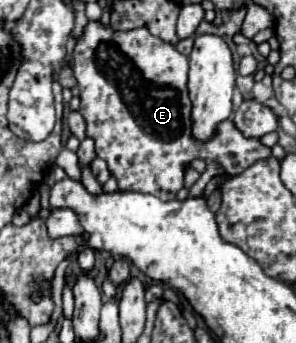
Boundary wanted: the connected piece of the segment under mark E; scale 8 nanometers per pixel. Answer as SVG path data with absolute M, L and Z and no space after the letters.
M99 20L95 22L87 22L81 38L77 40L77 46L73 50L73 72L75 72L75 78L77 78L77 84L79 84L79 90L81 90L81 114L87 122L87 134L95 140L95 152L99 158L103 158L107 164L109 164L109 170L111 174L117 178L119 182L119 188L121 190L133 190L133 192L147 192L147 194L153 194L161 200L171 200L175 198L175 194L183 188L183 172L185 172L185 166L193 160L193 158L203 158L203 160L219 160L219 164L225 168L225 174L227 176L237 176L241 174L243 170L247 170L251 164L255 164L257 160L263 160L271 154L271 150L267 146L263 146L257 138L245 138L231 120L225 120L221 122L217 134L213 136L213 140L205 142L205 144L199 144L193 140L191 136L191 100L187 96L187 70L189 70L189 58L185 54L181 54L179 50L175 50L175 46L163 42L161 38L155 38L153 34L149 34L149 30L145 28L137 28L137 30L113 30L113 28L105 28Z

